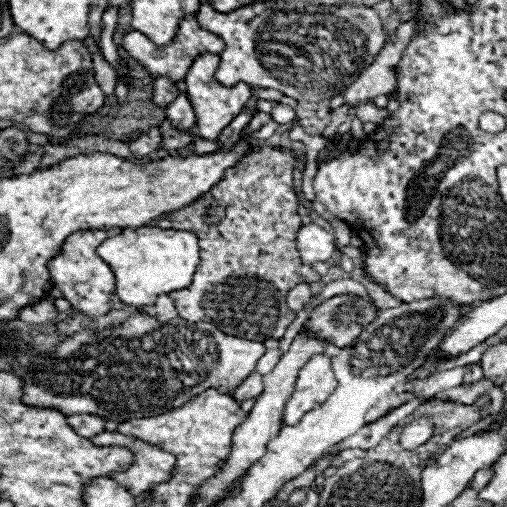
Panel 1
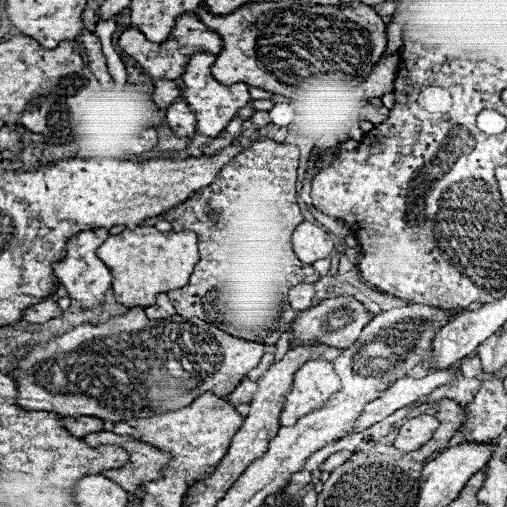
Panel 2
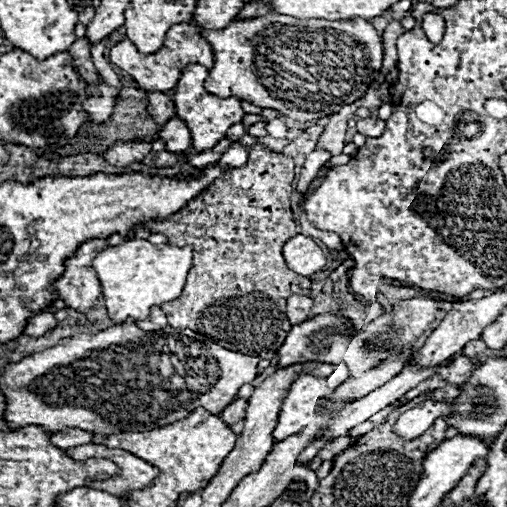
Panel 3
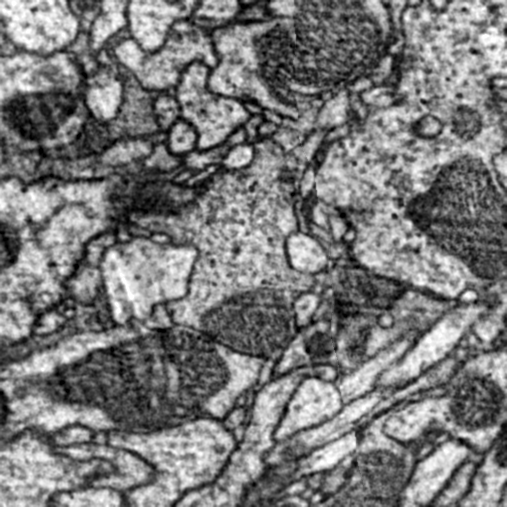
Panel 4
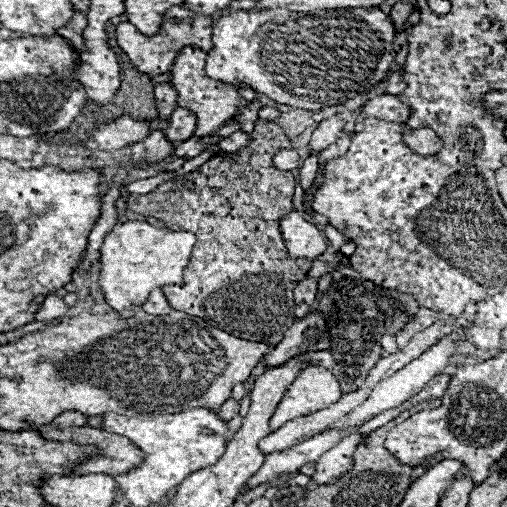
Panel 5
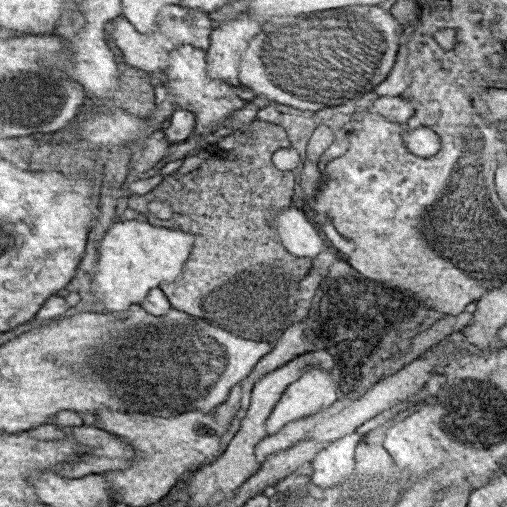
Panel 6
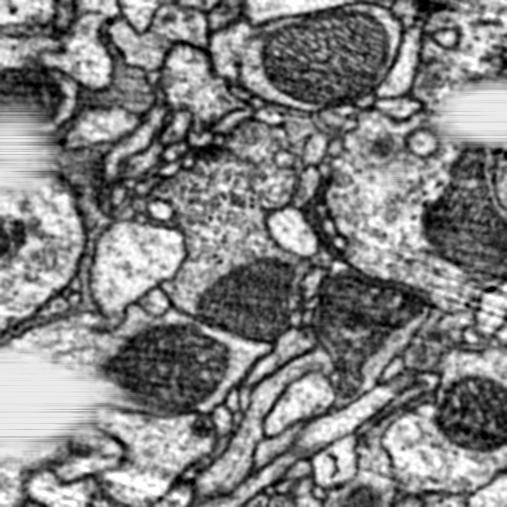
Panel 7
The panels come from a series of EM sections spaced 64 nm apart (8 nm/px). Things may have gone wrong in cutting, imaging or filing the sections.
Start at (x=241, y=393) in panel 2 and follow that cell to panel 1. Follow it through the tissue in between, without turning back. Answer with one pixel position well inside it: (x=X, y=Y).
(x=253, y=385)

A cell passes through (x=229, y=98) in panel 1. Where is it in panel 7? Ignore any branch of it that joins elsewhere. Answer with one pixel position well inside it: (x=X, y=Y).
(x=187, y=78)

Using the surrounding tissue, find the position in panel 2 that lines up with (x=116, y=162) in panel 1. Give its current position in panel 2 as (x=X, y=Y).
(x=116, y=162)

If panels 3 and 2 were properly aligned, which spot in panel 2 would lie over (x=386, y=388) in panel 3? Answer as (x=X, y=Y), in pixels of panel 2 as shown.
(x=381, y=402)

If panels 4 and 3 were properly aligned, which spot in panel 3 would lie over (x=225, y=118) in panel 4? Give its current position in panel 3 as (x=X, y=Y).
(x=219, y=118)

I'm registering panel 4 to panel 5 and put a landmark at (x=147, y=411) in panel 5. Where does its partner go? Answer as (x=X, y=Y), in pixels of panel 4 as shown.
(x=148, y=425)

